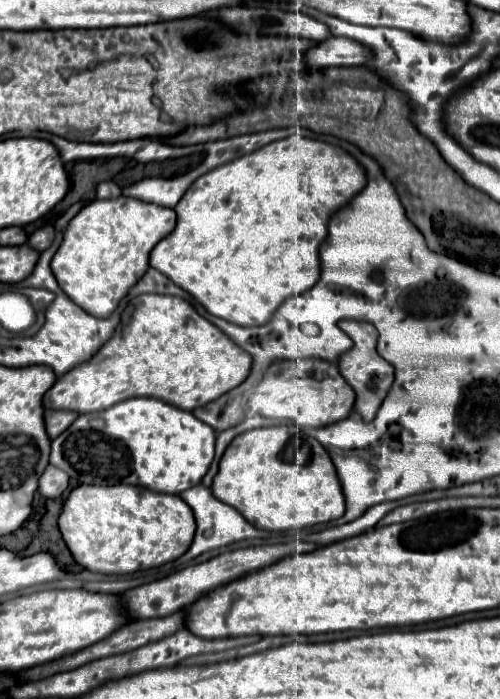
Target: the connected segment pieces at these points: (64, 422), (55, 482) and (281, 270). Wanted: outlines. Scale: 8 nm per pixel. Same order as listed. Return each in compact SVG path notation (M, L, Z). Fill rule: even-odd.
M47 409L45 411L45 427L47 427L47 435L51 439L55 439L57 435L61 435L75 419L77 419L79 413L73 413L73 411L53 411L53 409Z
M47 465L47 469L39 477L39 493L43 497L55 499L55 497L61 497L61 493L67 487L69 487L69 477L61 469L57 469L53 465Z
M291 135L287 139L281 141L273 141L253 153L247 153L235 161L229 161L205 175L201 175L185 193L185 197L177 203L175 213L177 213L177 227L163 239L159 241L149 257L149 265L157 271L161 271L165 277L169 277L175 285L179 285L181 289L185 289L187 293L191 293L211 315L221 317L229 323L235 325L265 325L273 313L279 309L281 301L287 301L293 295L301 295L305 291L309 291L317 281L319 281L319 245L321 241L327 237L327 223L329 217L341 209L343 205L347 205L363 187L365 187L365 171L363 167L349 155L345 153L341 147L323 143L323 141L315 141L315 139L301 137L300 135Z

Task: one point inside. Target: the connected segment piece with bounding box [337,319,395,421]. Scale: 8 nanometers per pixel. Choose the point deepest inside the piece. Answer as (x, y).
(371, 377)

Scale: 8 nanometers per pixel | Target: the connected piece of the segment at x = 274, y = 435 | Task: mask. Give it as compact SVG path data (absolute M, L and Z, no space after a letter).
M295 425L263 427L237 435L219 461L219 473L213 479L211 491L219 501L237 509L251 525L265 531L305 529L317 523L339 519L345 513L345 497L341 493L329 453L313 437L303 435L303 431Z

